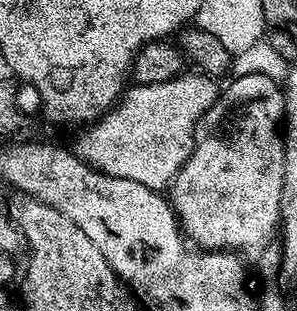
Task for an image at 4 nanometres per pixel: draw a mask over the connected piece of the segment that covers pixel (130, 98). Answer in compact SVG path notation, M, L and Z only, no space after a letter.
M184 72L160 84L131 85L113 108L79 133L83 134L79 136L78 146L76 145L78 157L102 174L136 180L136 184L144 184L159 192L165 191L173 183L182 165L190 159L195 144L195 126L204 112L216 102L220 93L220 86L217 86L219 83L213 77L201 72L192 73L194 74Z

